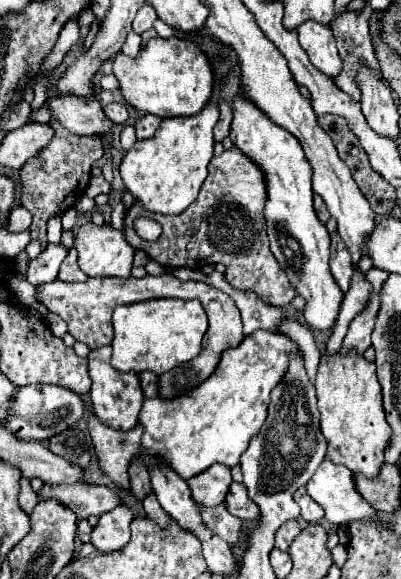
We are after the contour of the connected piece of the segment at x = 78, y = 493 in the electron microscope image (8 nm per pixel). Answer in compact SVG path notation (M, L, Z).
M45 484L39 492L39 500L57 498L67 508L71 508L79 518L101 516L121 504L117 488L107 488L99 484L75 484L75 486L51 486Z

